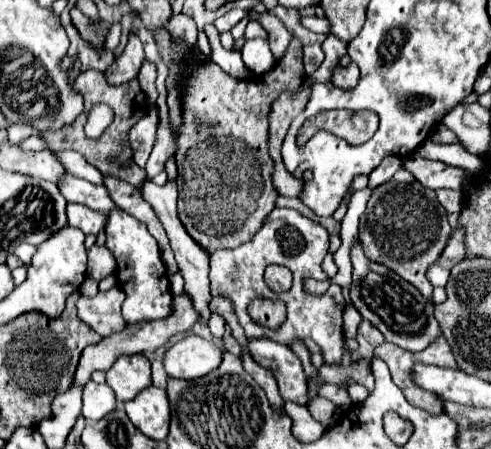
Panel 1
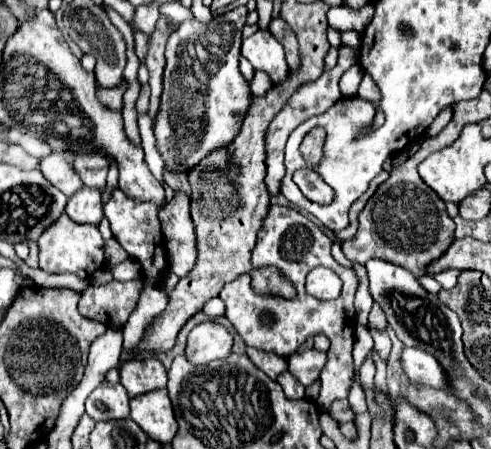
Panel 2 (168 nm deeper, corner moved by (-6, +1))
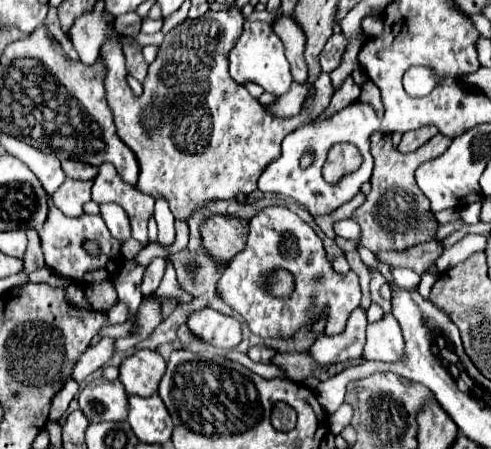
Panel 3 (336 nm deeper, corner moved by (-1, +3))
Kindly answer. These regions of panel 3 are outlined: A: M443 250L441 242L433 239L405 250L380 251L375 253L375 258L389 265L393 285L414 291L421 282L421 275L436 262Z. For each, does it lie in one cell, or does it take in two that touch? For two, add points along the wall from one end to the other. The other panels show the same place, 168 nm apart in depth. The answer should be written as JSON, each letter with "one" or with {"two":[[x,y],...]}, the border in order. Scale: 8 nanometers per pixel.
{"A":{"two":[[390,267],[409,267],[420,275]]}}

